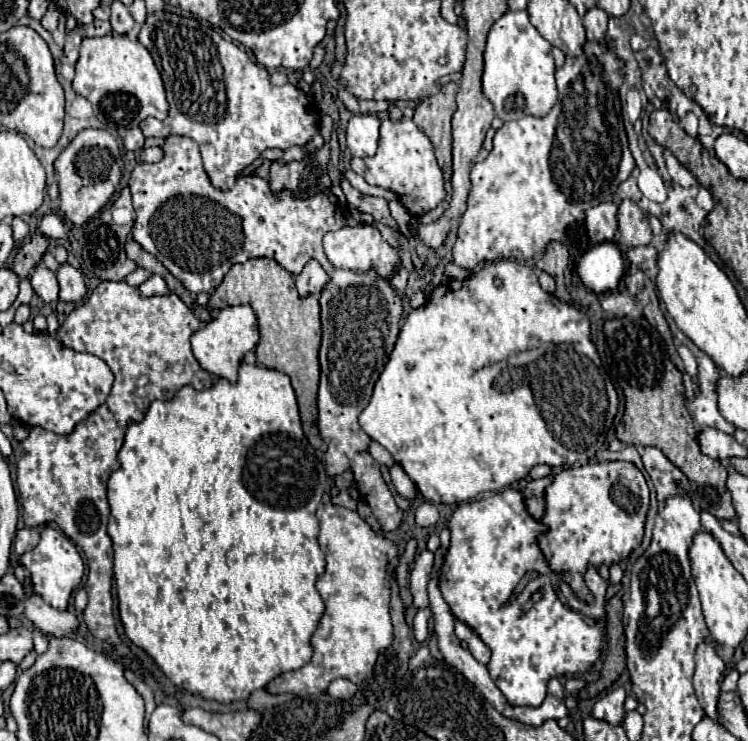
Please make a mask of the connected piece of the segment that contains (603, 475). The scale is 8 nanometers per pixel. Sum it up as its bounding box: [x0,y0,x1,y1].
[540,462,648,602]

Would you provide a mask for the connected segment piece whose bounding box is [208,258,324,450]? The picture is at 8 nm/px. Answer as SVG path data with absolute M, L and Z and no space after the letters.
M252 258L244 264L234 264L224 276L222 284L210 294L208 306L214 310L226 308L226 298L244 298L244 304L250 304L260 326L260 342L256 348L258 362L270 370L278 370L292 380L292 388L300 406L300 420L308 442L314 450L324 450L322 440L318 436L316 420L318 420L318 382L320 382L320 304L316 298L300 298L296 292L296 284L290 272L286 272L276 260L270 258Z

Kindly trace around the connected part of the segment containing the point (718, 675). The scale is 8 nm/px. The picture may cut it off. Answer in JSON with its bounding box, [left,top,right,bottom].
[694,644,726,722]

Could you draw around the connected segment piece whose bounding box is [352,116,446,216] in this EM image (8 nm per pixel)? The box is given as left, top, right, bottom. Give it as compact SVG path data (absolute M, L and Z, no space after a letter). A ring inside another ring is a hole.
M410 116L394 122L390 118L382 118L380 122L380 142L378 152L372 158L354 158L352 170L360 174L368 184L392 190L398 200L406 206L412 216L422 216L434 210L446 196L442 170L436 164L434 150L430 140L418 130Z

